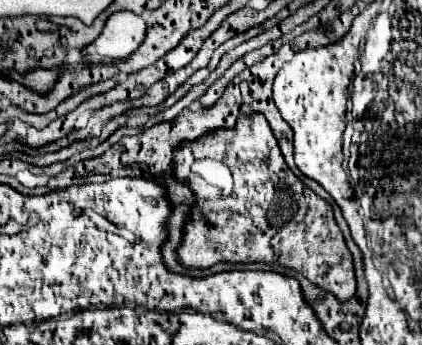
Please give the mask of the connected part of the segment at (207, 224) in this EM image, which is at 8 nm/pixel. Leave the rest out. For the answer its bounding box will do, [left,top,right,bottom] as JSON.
[173,113,357,301]

